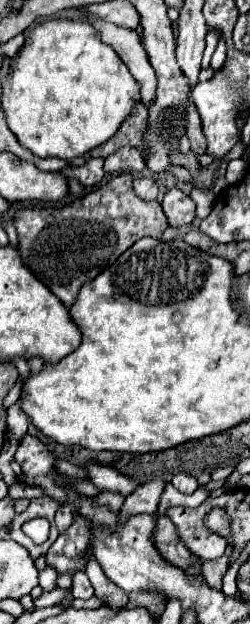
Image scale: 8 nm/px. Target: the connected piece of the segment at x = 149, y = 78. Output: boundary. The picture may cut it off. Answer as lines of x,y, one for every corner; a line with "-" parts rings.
88,16
88,18
96,22
94,28
100,32
102,42
106,42
108,46
112,46
118,52
118,56
130,68
134,78
142,84
142,102
150,104
150,100
154,98
156,76
154,76
154,70
150,68
150,62
146,60
146,52
140,44
140,36
130,28
114,26
110,22
104,22
104,20
92,18
92,16

